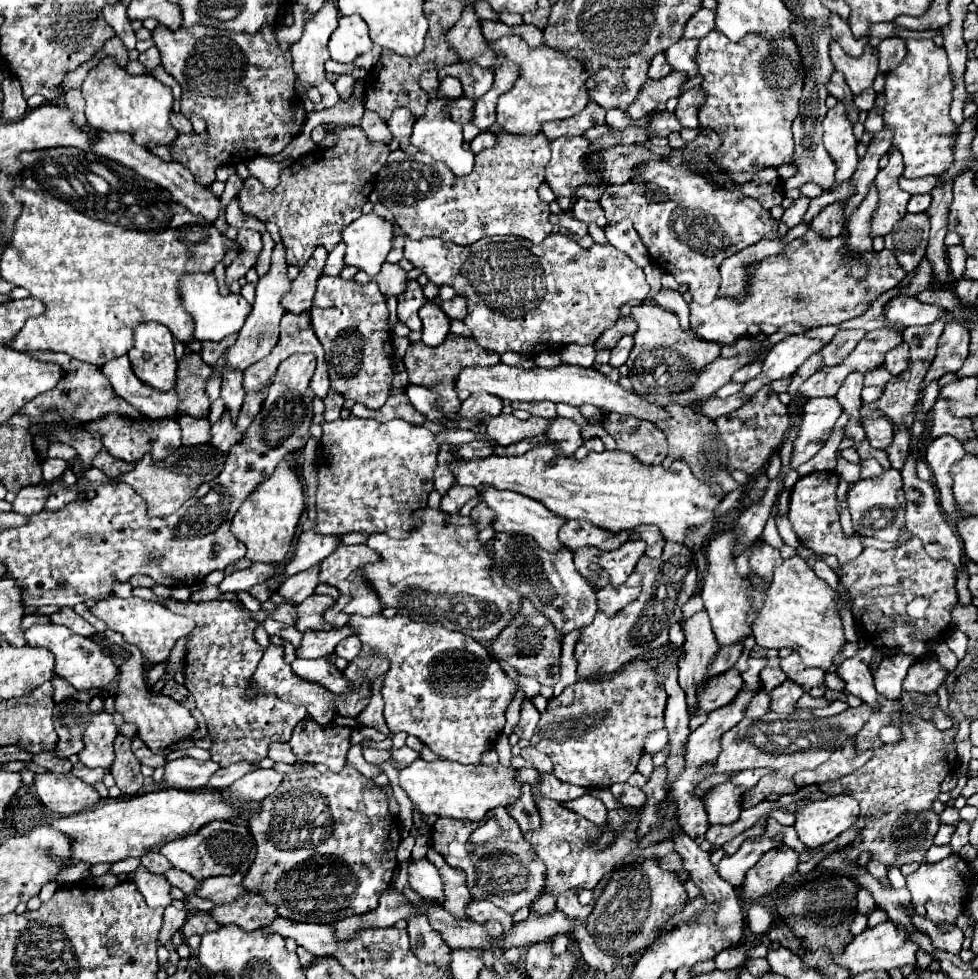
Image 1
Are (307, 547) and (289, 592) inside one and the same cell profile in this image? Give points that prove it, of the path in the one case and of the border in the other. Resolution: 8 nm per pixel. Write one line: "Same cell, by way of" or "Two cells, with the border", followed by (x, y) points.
Two cells, with the border (281, 581), (284, 581), (285, 579), (292, 577), (294, 574), (299, 574), (300, 572), (308, 570), (308, 568), (311, 568), (312, 566), (319, 564)

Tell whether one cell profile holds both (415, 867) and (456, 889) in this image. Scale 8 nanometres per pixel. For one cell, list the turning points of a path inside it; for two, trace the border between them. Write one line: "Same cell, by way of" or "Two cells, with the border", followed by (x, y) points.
Two cells, with the border (426, 857), (434, 866), (436, 866), (436, 868), (439, 870), (440, 876), (443, 878), (444, 903), (442, 905)

